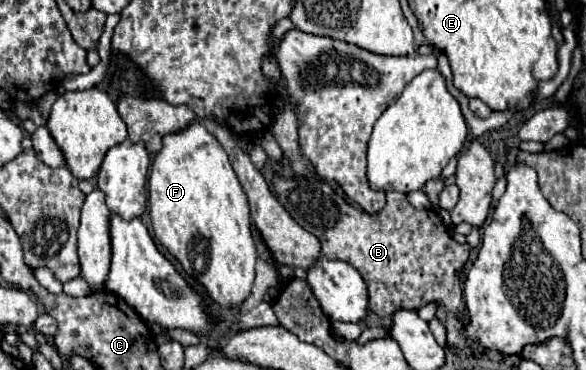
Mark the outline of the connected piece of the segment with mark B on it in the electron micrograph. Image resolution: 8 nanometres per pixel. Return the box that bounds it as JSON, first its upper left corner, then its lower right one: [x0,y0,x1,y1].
[275,177,471,349]

